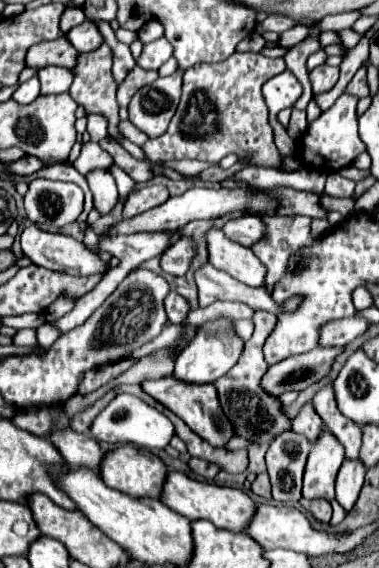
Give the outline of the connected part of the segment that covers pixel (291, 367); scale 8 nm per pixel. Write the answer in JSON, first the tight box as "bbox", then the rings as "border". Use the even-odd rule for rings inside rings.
{"bbox":[262,346,344,396],"border":[[[318,346],[310,352],[286,358],[270,366],[270,370],[262,378],[262,386],[272,396],[280,396],[286,390],[304,390],[330,372],[336,356],[342,350],[344,346]]]}

